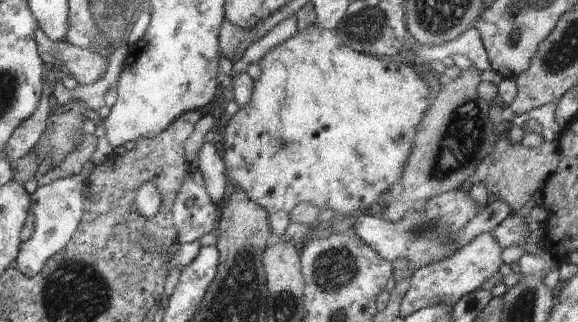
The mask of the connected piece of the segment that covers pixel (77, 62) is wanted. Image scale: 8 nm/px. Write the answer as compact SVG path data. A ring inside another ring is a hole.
M36 28L35 40L41 60L54 68L64 69L79 84L93 84L105 76L108 54L73 46L67 41L53 42L51 38Z

